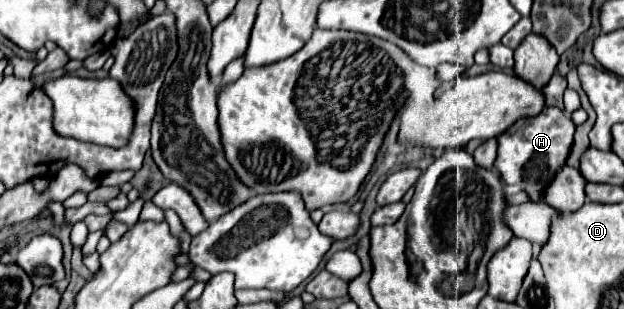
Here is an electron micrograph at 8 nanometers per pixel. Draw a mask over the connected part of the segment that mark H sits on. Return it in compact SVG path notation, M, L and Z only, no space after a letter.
M545 107L537 117L517 121L511 129L497 137L497 159L495 169L505 185L519 185L529 195L529 201L537 203L543 199L545 187L557 175L557 169L565 167L575 135L575 123L567 113L555 107Z

